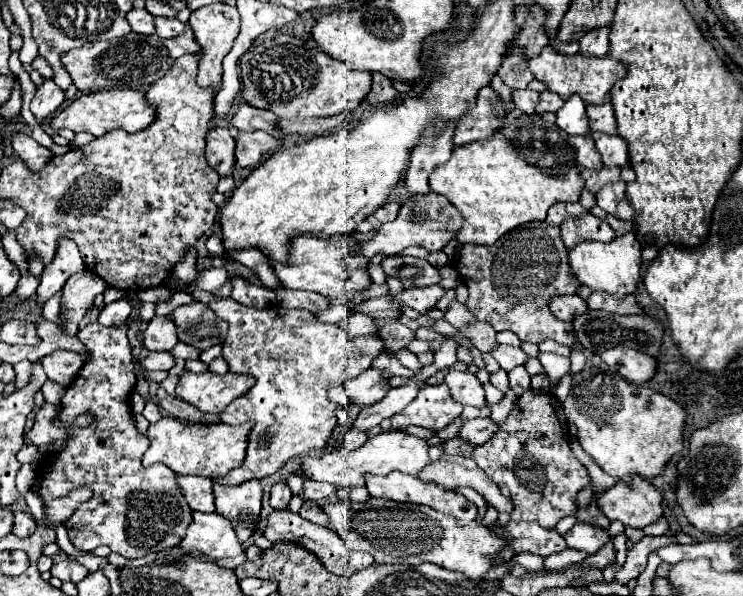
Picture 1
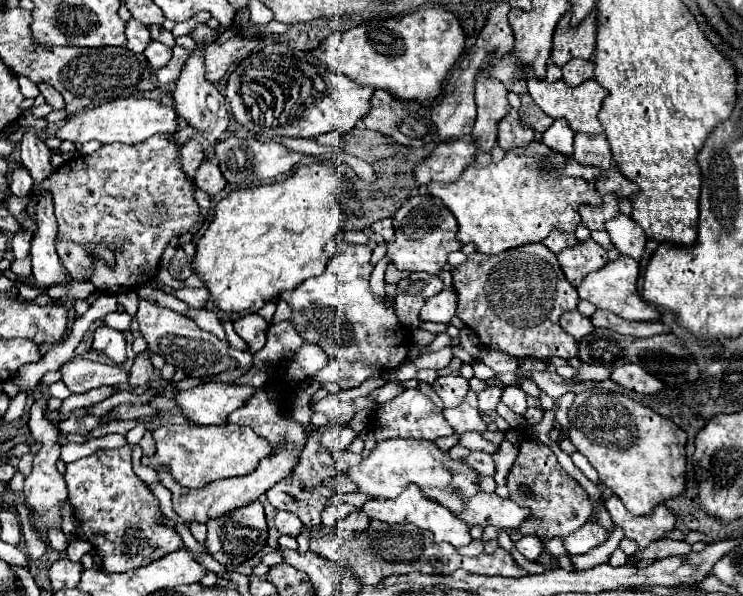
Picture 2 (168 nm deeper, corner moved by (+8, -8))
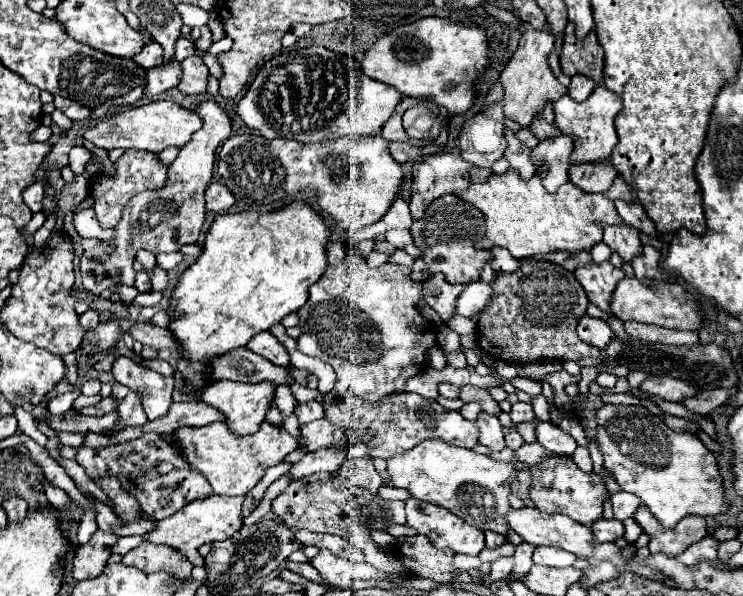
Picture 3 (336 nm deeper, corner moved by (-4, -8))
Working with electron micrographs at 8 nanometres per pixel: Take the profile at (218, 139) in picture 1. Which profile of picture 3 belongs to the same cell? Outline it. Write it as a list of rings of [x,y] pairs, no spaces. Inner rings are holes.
[[[220,180],[212,182],[206,188],[206,208],[208,210],[212,210],[216,214],[224,214],[232,204],[234,204],[234,196]]]

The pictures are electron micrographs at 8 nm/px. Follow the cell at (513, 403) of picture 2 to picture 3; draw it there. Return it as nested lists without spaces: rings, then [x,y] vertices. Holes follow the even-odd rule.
[[[518,400],[516,404],[512,404],[510,418],[512,418],[512,424],[518,424],[518,422],[532,422],[536,416],[534,416],[532,404],[528,404],[528,402],[520,402],[520,400]]]

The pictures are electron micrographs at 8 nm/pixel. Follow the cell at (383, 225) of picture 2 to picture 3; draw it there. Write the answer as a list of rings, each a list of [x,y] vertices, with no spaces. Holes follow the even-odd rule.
[[[388,230],[388,232],[386,232],[386,240],[388,240],[390,244],[394,244],[396,248],[406,250],[406,252],[408,252],[410,256],[414,256],[414,258],[420,256],[420,250],[416,250],[416,246],[414,246],[412,236],[410,236],[408,230]]]

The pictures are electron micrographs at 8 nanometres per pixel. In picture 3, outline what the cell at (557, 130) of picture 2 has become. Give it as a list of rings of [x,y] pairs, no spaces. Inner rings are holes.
[[[558,134],[554,138],[546,138],[532,150],[534,160],[548,164],[548,170],[542,172],[544,188],[548,192],[552,192],[558,186],[562,186],[564,182],[568,182],[572,150],[574,150],[574,140],[568,134]]]

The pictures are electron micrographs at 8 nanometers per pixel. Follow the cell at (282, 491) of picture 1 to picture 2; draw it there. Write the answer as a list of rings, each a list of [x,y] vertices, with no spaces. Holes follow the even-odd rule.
[[[280,510],[274,518],[274,524],[278,528],[280,534],[286,534],[286,536],[292,536],[292,538],[298,538],[300,532],[302,532],[302,522],[296,518],[296,514],[288,514],[284,510]]]

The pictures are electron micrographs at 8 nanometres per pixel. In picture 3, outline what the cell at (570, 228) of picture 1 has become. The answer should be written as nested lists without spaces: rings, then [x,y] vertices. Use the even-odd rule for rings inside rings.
[[[606,260],[606,262],[600,262],[600,264],[590,262],[588,266],[576,268],[574,276],[582,284],[590,302],[600,306],[604,312],[610,312],[610,308],[608,308],[610,294],[616,288],[616,284],[620,282],[620,278],[624,278],[624,270],[614,268],[610,264],[610,260]]]

